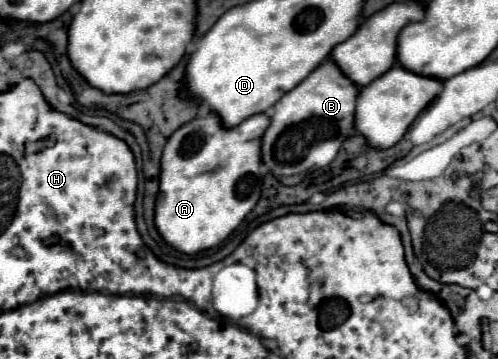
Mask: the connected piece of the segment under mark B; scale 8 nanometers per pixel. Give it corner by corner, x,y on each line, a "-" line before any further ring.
323,61
305,81
285,93
271,113
271,125
263,135
263,163
275,177
291,177
329,165
341,145
355,133
355,103
361,87
337,69
337,63

